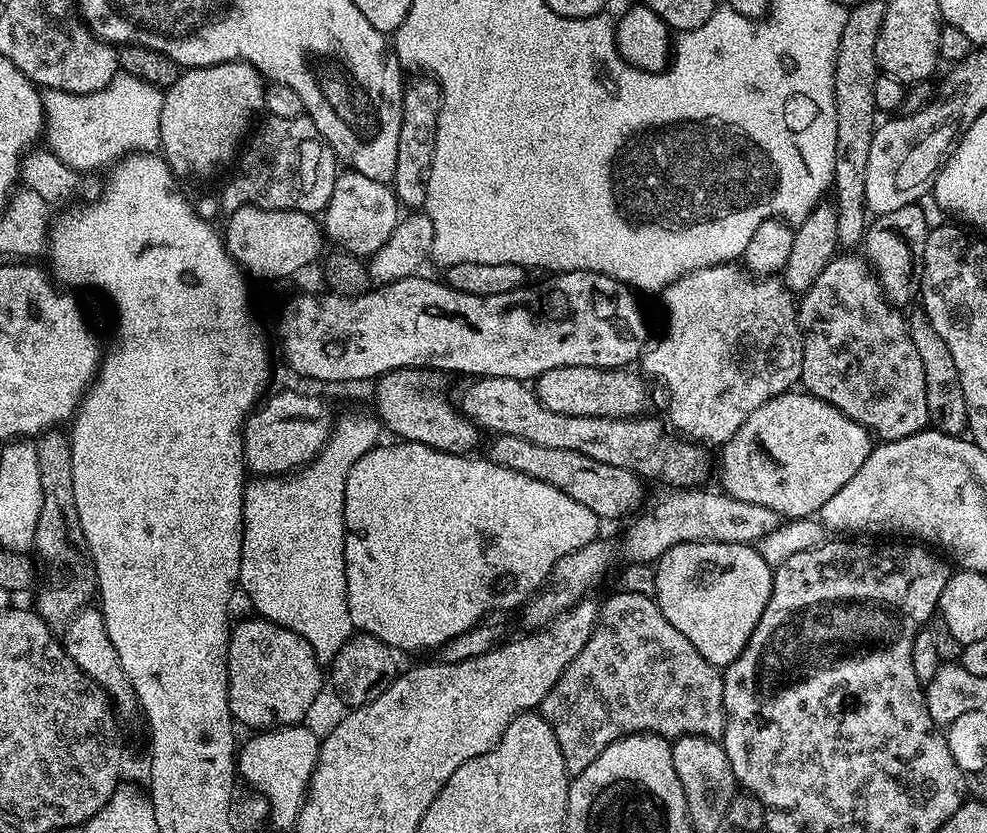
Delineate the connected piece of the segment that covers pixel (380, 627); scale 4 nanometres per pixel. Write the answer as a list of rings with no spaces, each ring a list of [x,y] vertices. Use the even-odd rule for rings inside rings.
[[[407,442],[385,443],[362,454],[354,466],[350,466],[350,474],[346,478],[346,494],[344,495],[344,565],[346,566],[346,590],[348,591],[348,609],[353,629],[365,636],[378,638],[389,644],[397,653],[424,652],[427,648],[439,650],[446,642],[458,638],[458,634],[468,632],[477,627],[489,615],[495,602],[500,608],[516,608],[527,605],[528,601],[544,587],[551,577],[554,566],[566,554],[577,552],[591,540],[597,539],[596,532],[602,527],[601,521],[582,502],[574,502],[562,490],[542,482],[538,478],[530,478],[526,474],[518,474],[518,470],[506,470],[494,461],[481,458],[472,460],[471,455],[455,456],[449,452],[439,452],[425,444]]]

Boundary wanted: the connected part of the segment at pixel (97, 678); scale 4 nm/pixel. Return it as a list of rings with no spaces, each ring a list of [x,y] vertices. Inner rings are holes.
[[[86,607],[74,619],[63,625],[62,643],[66,654],[70,654],[78,670],[82,670],[95,684],[104,688],[104,693],[111,700],[113,709],[121,721],[132,720],[138,716],[138,701],[134,694],[134,686],[122,670],[118,650],[114,650],[114,642],[110,642],[106,634],[104,614],[99,607]]]

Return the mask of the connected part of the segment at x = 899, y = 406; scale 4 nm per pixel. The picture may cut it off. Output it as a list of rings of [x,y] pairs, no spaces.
[[[843,254],[833,256],[832,261],[826,266],[826,270],[822,270],[822,274],[818,274],[818,278],[814,278],[814,282],[798,300],[798,323],[801,332],[804,334],[804,353],[802,354],[802,370],[799,378],[803,391],[807,392],[809,396],[816,396],[822,402],[842,410],[842,414],[846,414],[854,422],[858,422],[863,428],[868,429],[873,437],[880,442],[901,440],[914,435],[916,432],[925,431],[930,424],[927,414],[926,381],[922,361],[918,356],[918,350],[914,348],[914,342],[911,341],[905,313],[900,312],[903,311],[886,299],[882,286],[876,281],[876,273],[872,265],[860,254],[857,256],[843,256]]]

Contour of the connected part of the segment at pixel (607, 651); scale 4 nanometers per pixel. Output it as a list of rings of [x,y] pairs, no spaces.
[[[618,590],[598,610],[598,619],[590,642],[578,650],[578,658],[566,666],[562,678],[546,694],[539,711],[554,730],[562,750],[569,777],[582,774],[606,746],[635,732],[650,732],[665,738],[677,736],[705,736],[720,740],[724,734],[724,699],[721,669],[715,668],[682,634],[666,622],[666,614],[651,596]]]

